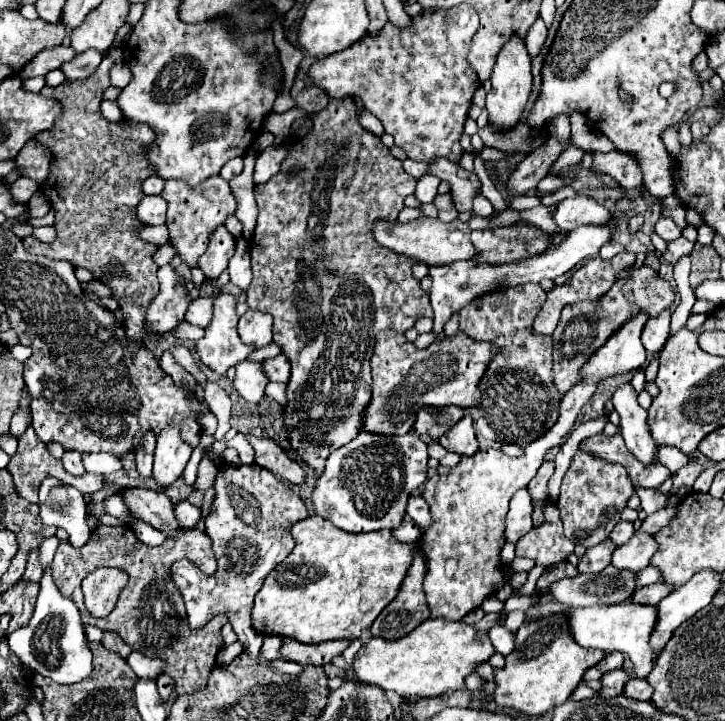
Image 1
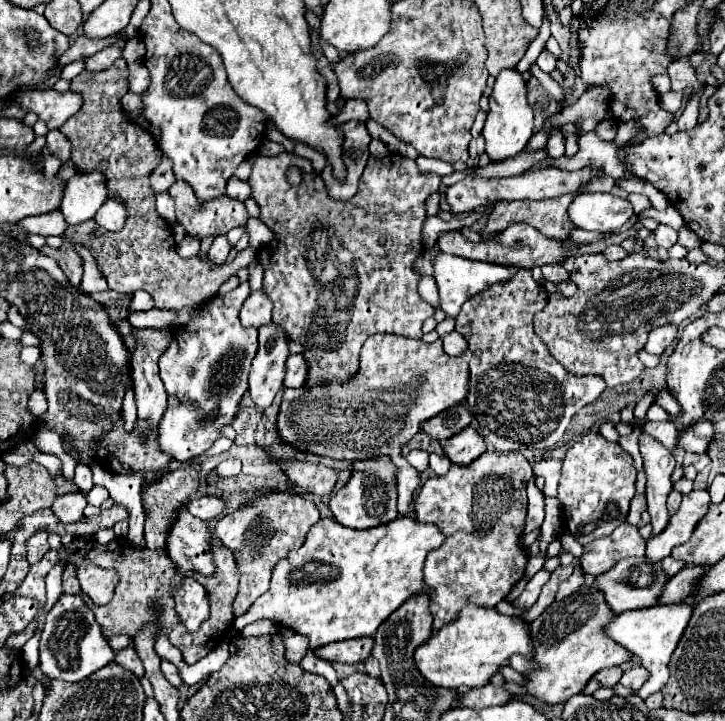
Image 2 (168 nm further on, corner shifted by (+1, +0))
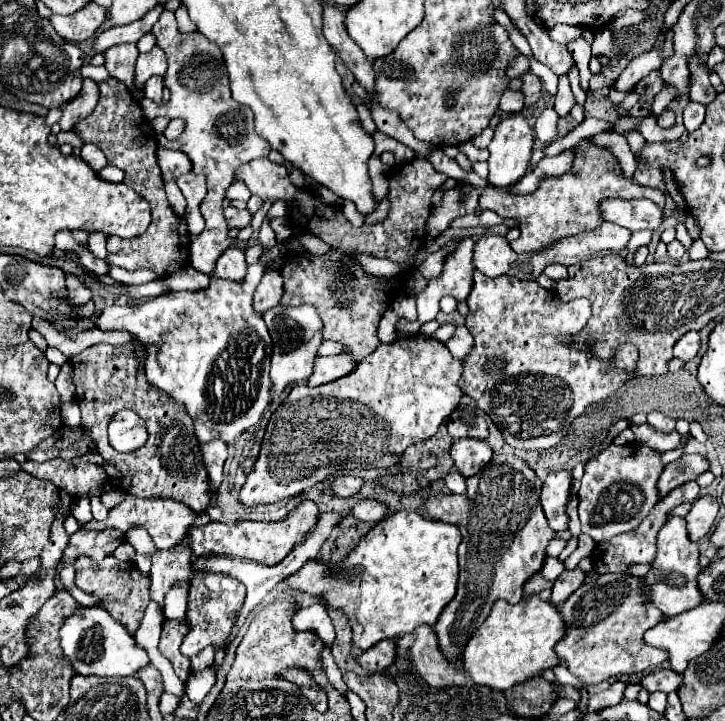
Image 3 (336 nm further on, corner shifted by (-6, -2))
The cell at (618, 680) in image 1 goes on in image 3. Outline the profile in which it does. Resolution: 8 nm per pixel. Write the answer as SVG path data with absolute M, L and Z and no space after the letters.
M661 667L661 669L655 669L647 675L641 677L641 687L647 689L649 693L653 691L663 691L663 693L669 693L669 691L677 691L679 685L681 685L681 675L667 669L667 667Z

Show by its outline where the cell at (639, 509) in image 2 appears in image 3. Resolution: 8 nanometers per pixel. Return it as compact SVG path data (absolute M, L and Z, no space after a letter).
M683 455L681 459L669 463L657 481L657 493L663 499L667 493L671 493L675 487L697 479L697 475L705 473L709 469L709 461L701 455Z

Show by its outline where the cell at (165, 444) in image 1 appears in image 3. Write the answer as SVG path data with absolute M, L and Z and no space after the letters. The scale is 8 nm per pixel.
M255 263L247 267L245 281L239 285L235 281L211 277L209 287L195 293L177 291L171 295L159 295L147 299L139 305L127 305L127 307L113 305L103 309L103 313L95 323L101 329L125 329L129 333L133 331L139 337L139 341L147 345L145 373L149 377L149 383L167 391L185 407L187 415L193 419L195 437L201 445L213 439L221 439L223 443L235 441L235 437L239 437L249 427L259 423L263 409L271 401L267 393L267 389L271 387L269 381L271 337L267 333L263 317L259 317L251 309L253 293L263 273L265 267L261 263Z

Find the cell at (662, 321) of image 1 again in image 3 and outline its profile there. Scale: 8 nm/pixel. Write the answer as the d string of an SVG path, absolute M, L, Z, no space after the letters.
M689 331L685 333L673 347L673 355L681 361L689 361L691 357L695 357L699 351L699 333L697 331Z

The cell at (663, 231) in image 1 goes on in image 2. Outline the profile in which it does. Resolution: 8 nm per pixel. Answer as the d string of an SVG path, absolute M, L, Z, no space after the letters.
M660 225L654 231L654 237L656 237L658 247L662 247L662 249L670 249L676 243L676 231L672 227L668 227L668 225Z

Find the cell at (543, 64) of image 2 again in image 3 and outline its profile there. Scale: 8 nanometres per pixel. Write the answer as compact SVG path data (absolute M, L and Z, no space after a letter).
M559 75L559 89L555 95L555 111L559 113L559 117L563 117L571 111L573 105L575 105L575 97L569 87L569 79L567 79L567 75Z

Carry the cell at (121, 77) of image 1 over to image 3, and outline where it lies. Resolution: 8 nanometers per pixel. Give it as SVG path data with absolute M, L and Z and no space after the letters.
M155 75L155 77L151 77L151 79L145 83L143 89L144 96L156 102L156 99L162 98L163 88L163 77Z

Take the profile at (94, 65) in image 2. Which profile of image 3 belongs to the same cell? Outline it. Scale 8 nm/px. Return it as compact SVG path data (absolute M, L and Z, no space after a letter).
M133 43L131 45L115 45L115 47L107 49L107 53L105 53L105 69L109 71L111 77L125 81L125 85L131 89L137 55L139 55L139 51Z

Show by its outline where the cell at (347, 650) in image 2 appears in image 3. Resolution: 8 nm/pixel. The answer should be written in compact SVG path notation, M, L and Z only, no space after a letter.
M383 639L379 643L375 643L371 649L365 649L359 657L357 663L369 671L369 673L381 673L385 671L395 659L395 643L393 639Z

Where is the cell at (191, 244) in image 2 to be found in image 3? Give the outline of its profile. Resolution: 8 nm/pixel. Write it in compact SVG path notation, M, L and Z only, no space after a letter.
M169 9L161 13L151 33L157 39L157 45L167 55L169 67L165 73L165 87L171 91L171 97L162 106L144 97L140 106L148 120L163 116L169 119L181 117L185 121L185 131L181 133L179 139L167 141L157 136L157 141L159 147L185 153L193 163L193 173L203 175L207 179L209 193L201 203L201 215L205 217L205 229L199 235L195 235L191 241L191 267L211 277L215 271L215 261L227 247L245 249L245 243L239 243L237 239L231 239L227 235L229 227L223 217L225 191L235 179L235 171L247 161L267 157L271 151L271 145L261 135L255 133L251 109L233 101L227 69L225 69L221 51L217 49L215 43L207 41L197 31L181 33L177 27L175 11L169 11Z

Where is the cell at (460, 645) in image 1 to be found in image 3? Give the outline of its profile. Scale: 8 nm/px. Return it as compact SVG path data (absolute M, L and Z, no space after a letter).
M531 595L527 601L521 601L517 605L495 601L483 625L475 629L475 633L463 647L463 671L477 685L499 691L509 689L559 663L559 657L555 657L553 647L563 637L563 633L565 625L559 617L559 609L549 601L541 601L537 595Z

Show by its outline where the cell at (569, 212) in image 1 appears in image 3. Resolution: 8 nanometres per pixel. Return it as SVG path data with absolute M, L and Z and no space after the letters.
M605 199L599 203L601 219L627 227L631 231L637 229L657 229L665 213L647 199Z

